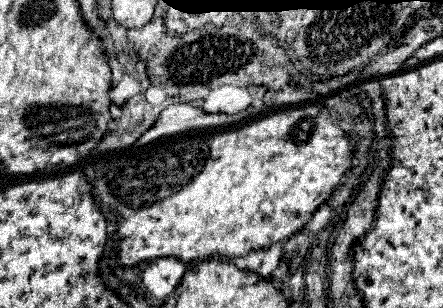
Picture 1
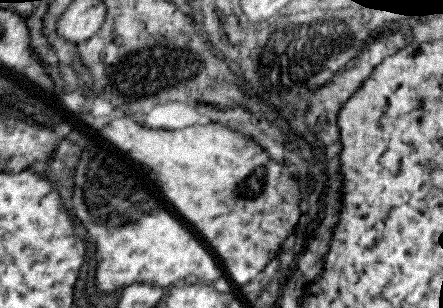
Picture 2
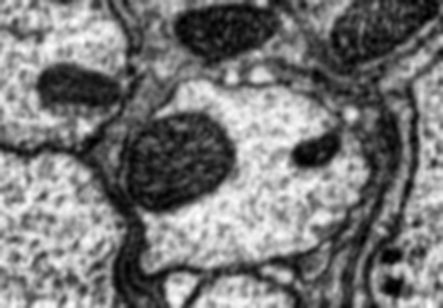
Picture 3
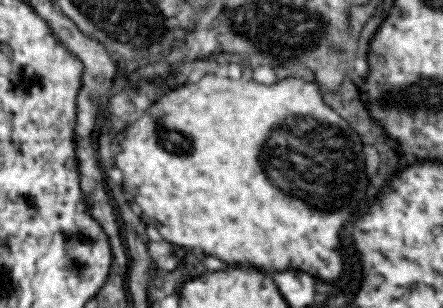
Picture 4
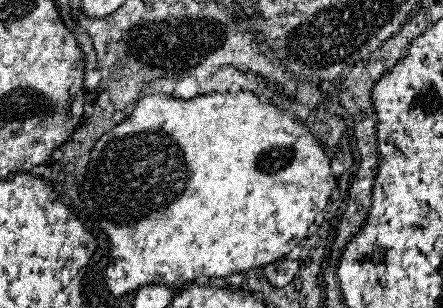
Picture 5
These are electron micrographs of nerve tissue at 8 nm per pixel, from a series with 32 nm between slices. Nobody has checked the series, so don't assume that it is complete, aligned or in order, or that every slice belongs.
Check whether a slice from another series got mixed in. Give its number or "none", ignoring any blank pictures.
none

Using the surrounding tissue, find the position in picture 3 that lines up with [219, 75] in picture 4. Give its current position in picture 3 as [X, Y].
[272, 83]

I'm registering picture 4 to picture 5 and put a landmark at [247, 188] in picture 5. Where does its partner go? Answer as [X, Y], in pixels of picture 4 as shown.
[206, 173]

